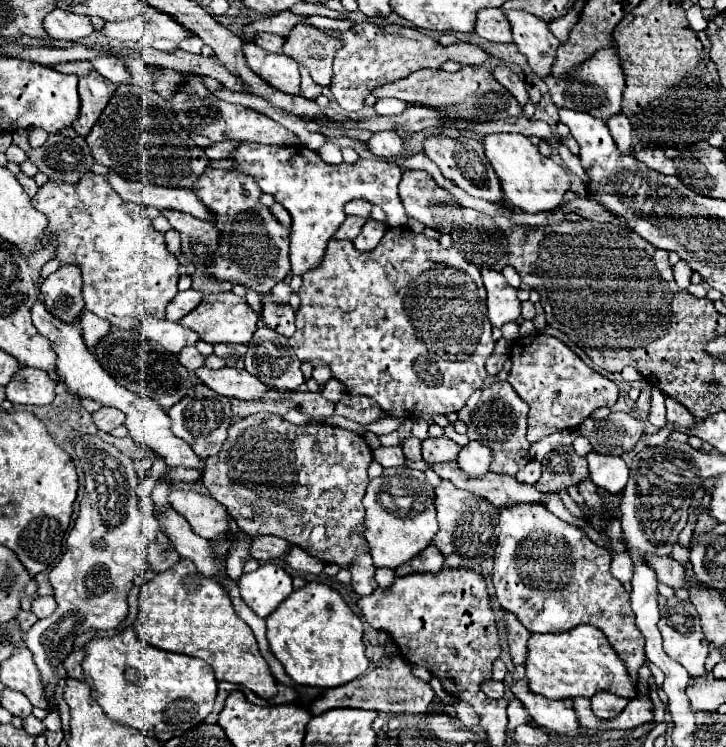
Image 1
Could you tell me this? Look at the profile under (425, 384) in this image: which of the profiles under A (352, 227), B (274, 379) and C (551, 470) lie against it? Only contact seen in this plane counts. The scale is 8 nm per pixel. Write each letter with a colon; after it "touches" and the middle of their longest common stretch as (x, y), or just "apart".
A: touches (342, 239)
B: touches (293, 350)
C: apart

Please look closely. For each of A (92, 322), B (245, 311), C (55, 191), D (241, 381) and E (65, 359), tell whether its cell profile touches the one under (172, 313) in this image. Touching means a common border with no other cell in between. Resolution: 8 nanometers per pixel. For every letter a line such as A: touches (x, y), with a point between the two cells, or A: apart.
A: apart
B: touches (193, 308)
C: touches (168, 303)
D: apart
E: apart

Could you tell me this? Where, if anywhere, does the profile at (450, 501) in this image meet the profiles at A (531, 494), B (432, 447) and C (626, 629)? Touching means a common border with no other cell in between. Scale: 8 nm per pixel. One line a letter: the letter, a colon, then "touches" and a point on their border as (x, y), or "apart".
A: touches (471, 493)
B: apart
C: touches (497, 532)

